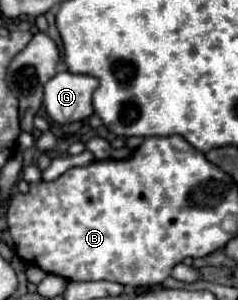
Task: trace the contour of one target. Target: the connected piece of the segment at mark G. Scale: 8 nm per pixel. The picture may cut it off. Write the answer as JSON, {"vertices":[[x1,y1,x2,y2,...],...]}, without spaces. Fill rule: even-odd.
{"vertices":[[60,72,44,86,44,108,58,124,82,122,92,116,92,94,98,80,84,74]]}

